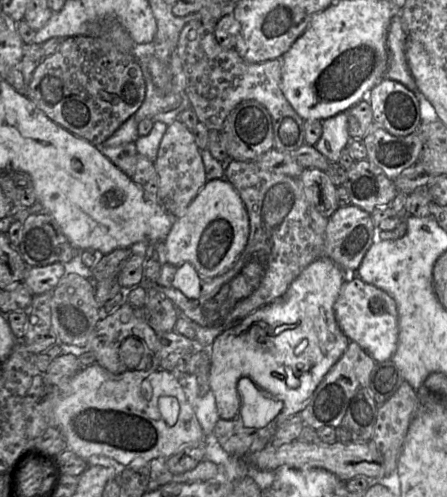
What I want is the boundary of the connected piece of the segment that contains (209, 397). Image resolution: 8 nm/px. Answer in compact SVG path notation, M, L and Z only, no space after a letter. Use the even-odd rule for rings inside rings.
M184 375L187 384L184 386L186 399L192 406L205 435L213 434L214 427L220 419L216 399L210 390L205 396L199 396L196 375Z

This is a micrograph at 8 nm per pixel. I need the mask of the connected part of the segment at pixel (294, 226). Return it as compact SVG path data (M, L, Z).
M231 159L224 166L224 178L239 193L249 217L248 241L234 265L220 276L200 279L200 294L197 298L189 298L182 291L172 286L161 286L156 281L143 280L139 286L161 292L181 314L201 326L230 329L257 309L281 299L300 273L315 259L323 256L328 218L322 216L307 200L299 178L262 170L254 161Z

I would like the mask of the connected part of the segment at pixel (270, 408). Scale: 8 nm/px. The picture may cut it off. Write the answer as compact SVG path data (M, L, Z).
M248 377L237 383L240 397L240 415L246 427L262 428L282 411L284 404L277 397L261 389Z

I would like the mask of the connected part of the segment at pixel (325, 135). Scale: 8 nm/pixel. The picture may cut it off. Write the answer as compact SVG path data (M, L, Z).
M346 111L322 121L322 134L314 147L330 162L338 163L341 150L347 148L350 141Z

